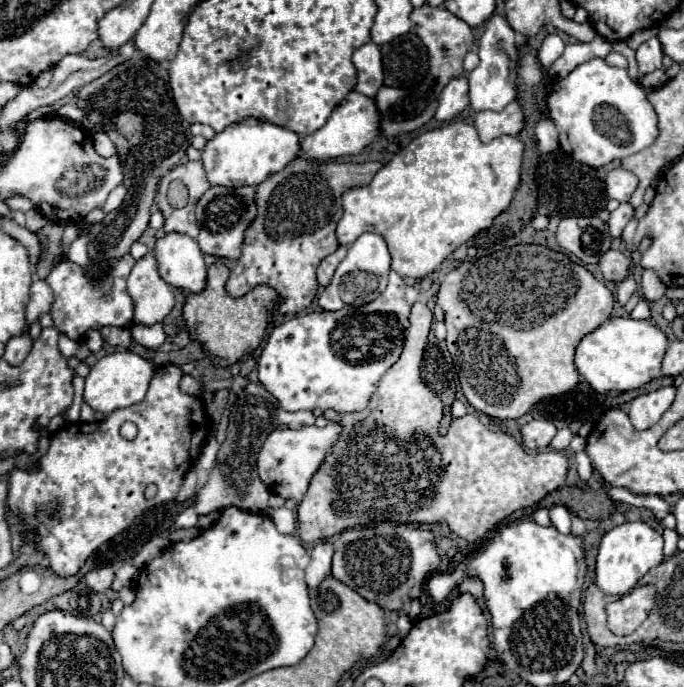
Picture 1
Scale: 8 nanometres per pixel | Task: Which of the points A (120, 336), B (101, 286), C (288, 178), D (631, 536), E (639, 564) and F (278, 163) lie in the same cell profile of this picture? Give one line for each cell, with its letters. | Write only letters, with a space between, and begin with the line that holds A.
A
B
C
D E
F

